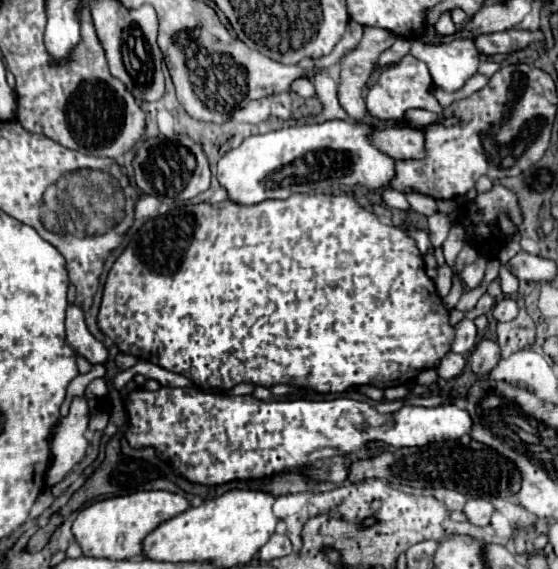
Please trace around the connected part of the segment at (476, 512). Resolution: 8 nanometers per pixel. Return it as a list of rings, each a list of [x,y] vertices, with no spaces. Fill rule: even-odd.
[[[475,498],[475,500],[469,500],[465,504],[463,512],[467,514],[467,518],[469,518],[471,524],[475,524],[475,526],[487,526],[491,522],[495,506],[489,500],[485,500],[485,498]]]

